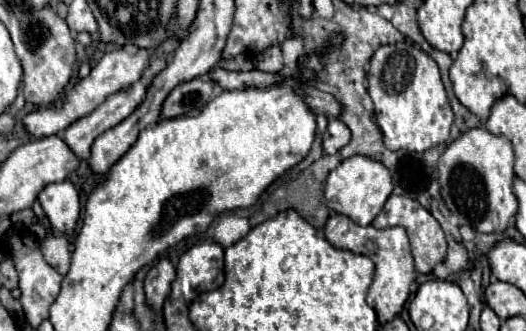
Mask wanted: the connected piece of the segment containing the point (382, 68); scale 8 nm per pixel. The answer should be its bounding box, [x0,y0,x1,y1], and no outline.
[367,41,453,153]

